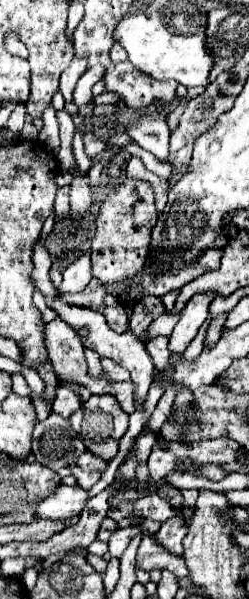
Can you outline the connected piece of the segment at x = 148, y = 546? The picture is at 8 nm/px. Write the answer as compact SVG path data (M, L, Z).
M143 536L139 550L137 550L137 568L141 570L163 570L167 568L169 572L173 572L177 578L185 578L189 574L183 558L177 558L173 554L167 554L167 550L163 546L159 546L151 536Z

